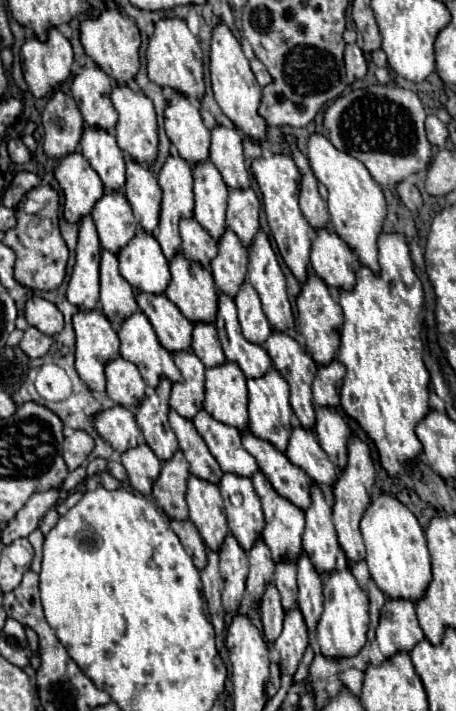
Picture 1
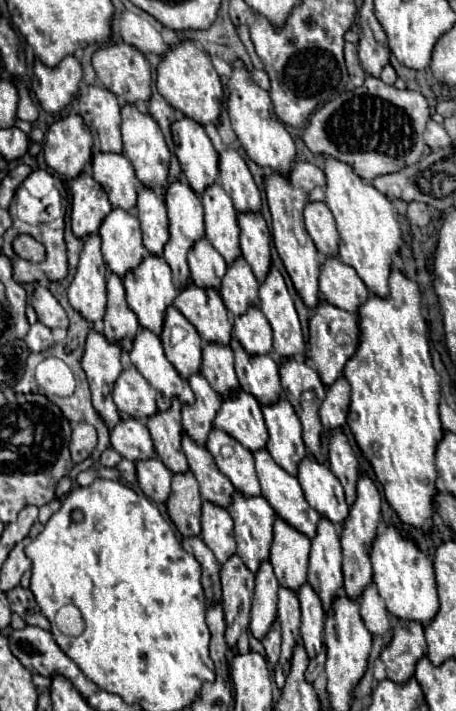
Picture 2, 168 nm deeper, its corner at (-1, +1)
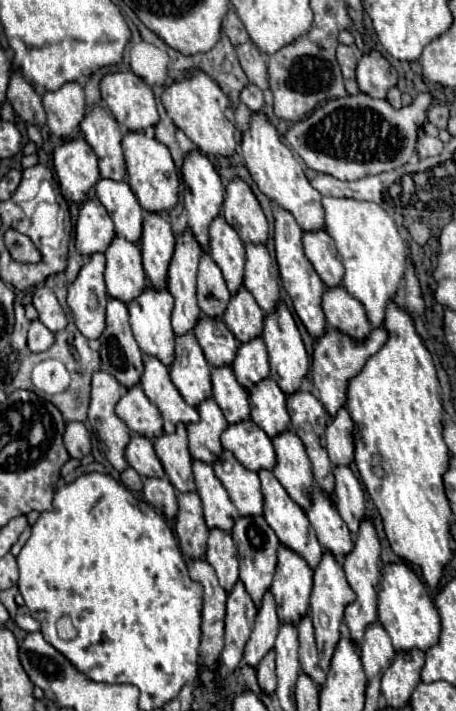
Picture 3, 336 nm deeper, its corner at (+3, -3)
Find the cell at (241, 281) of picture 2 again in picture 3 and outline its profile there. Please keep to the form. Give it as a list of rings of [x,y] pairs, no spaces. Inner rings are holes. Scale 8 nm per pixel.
[[[241,287],[239,293],[231,297],[229,307],[223,315],[225,325],[231,329],[231,333],[237,337],[239,343],[247,343],[247,339],[261,337],[263,319],[265,315],[261,307],[245,287]]]

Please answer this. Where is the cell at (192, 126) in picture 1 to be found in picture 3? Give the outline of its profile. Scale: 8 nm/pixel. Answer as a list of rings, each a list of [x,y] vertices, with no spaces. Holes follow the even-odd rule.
[[[193,151],[191,155],[185,157],[181,173],[183,173],[183,185],[185,185],[185,209],[189,215],[189,229],[195,235],[195,241],[201,245],[203,253],[209,253],[209,225],[215,217],[221,215],[225,185],[217,175],[215,167],[211,165],[211,161],[201,151]]]

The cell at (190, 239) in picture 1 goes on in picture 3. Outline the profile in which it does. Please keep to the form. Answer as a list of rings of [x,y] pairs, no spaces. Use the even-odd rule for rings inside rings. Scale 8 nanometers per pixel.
[[[201,255],[199,273],[197,273],[197,297],[203,315],[211,319],[221,319],[231,293],[225,285],[225,279],[217,267],[217,263],[209,255]]]

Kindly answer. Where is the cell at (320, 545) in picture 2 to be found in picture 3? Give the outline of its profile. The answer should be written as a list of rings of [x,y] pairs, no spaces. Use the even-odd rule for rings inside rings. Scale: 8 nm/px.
[[[325,551],[319,567],[315,569],[313,593],[311,593],[311,621],[315,627],[315,641],[319,647],[319,665],[323,671],[329,671],[331,655],[335,653],[335,647],[341,639],[341,623],[343,623],[345,607],[347,607],[347,603],[353,603],[353,601],[355,601],[355,593],[351,591],[351,587],[345,579],[341,563],[331,553]]]

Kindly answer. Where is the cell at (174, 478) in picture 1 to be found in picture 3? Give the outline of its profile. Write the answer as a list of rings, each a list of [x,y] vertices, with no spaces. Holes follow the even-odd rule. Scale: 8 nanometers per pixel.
[[[177,493],[179,513],[175,519],[175,531],[179,547],[187,559],[203,559],[207,553],[207,531],[197,493]]]

